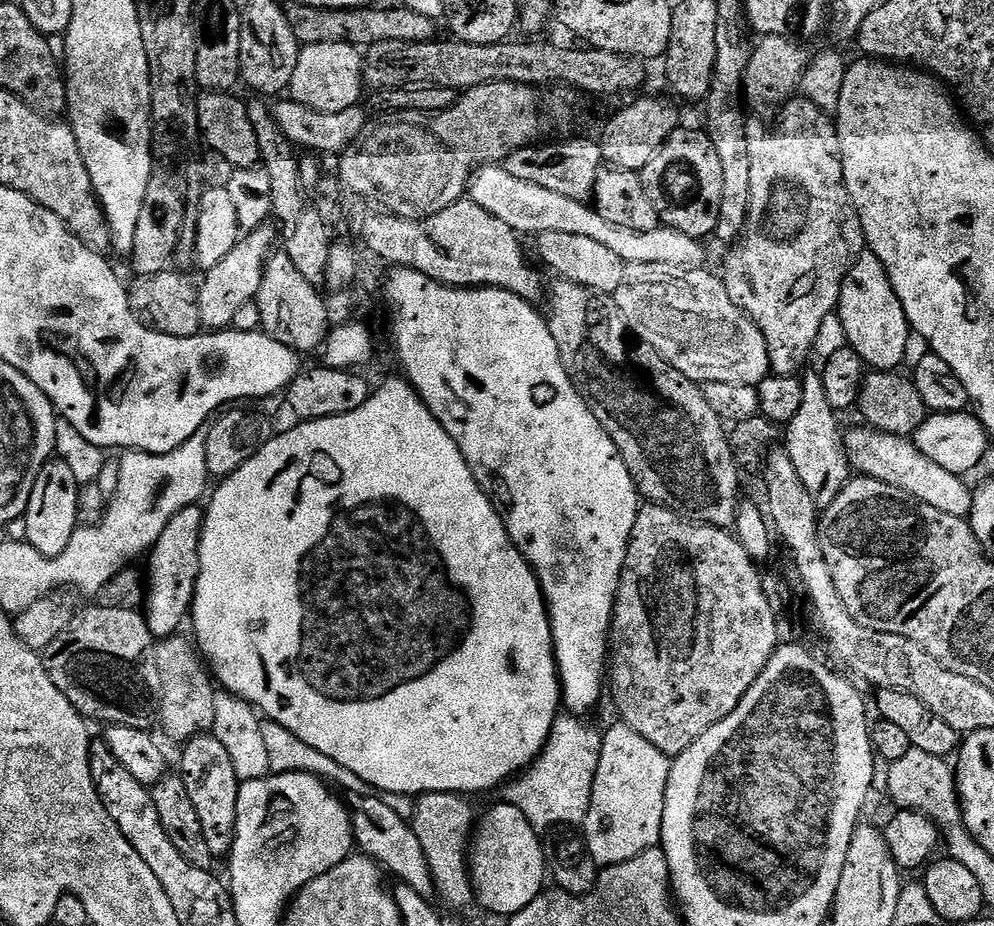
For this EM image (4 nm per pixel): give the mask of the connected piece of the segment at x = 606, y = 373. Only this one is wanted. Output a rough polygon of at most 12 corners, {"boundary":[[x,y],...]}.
{"boundary":[[551,281],[566,374],[645,501],[725,530],[740,475],[703,387],[609,293]]}

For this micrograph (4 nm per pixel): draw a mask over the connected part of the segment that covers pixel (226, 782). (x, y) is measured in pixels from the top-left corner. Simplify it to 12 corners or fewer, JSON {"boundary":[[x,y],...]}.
{"boundary":[[211,734],[183,745],[178,774],[213,858],[236,841],[242,781]]}

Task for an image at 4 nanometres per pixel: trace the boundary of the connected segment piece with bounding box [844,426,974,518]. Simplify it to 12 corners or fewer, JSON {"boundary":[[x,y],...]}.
{"boundary":[[867,426],[844,436],[859,475],[971,517],[974,492],[911,439]]}

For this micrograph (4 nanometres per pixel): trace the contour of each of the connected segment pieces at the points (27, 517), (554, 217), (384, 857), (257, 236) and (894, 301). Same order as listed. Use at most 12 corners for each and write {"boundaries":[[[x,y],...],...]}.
{"boundaries":[[[49,460],[22,517],[23,539],[57,556],[78,527],[81,487]],[[475,169],[467,195],[525,237],[582,234],[626,266],[704,268],[703,243],[606,222],[591,203]],[[379,795],[352,796],[354,844],[418,895],[422,842]],[[275,227],[241,235],[203,273],[205,329],[231,329],[255,300],[278,244]],[[864,251],[838,315],[869,369],[904,364],[910,325],[882,262]]]}

